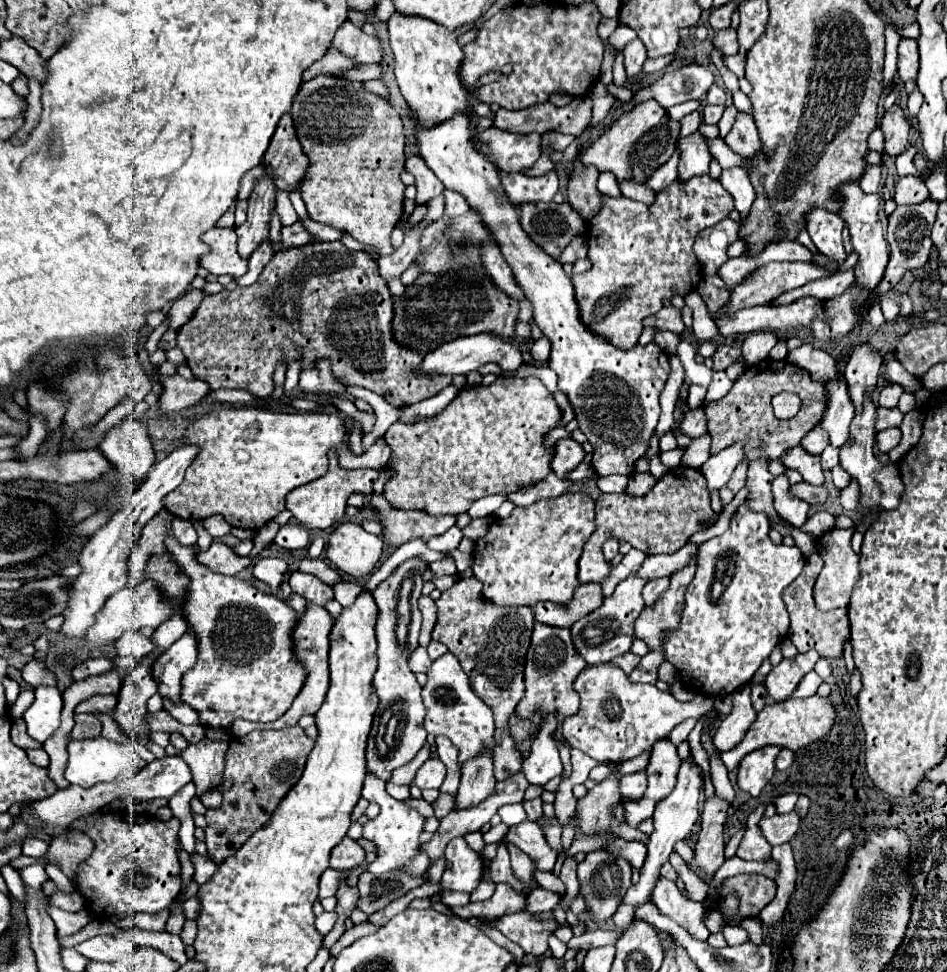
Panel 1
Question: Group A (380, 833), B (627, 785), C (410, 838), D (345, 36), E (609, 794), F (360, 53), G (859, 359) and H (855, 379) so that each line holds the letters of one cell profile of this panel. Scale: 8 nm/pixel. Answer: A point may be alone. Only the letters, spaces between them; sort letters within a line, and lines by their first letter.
A C
B
D F
E
G H

